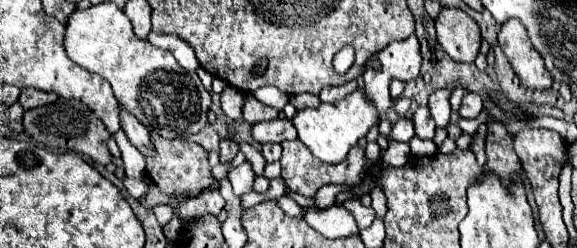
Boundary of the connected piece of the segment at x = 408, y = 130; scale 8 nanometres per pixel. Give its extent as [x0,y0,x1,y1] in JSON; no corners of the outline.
[386,117,414,141]

